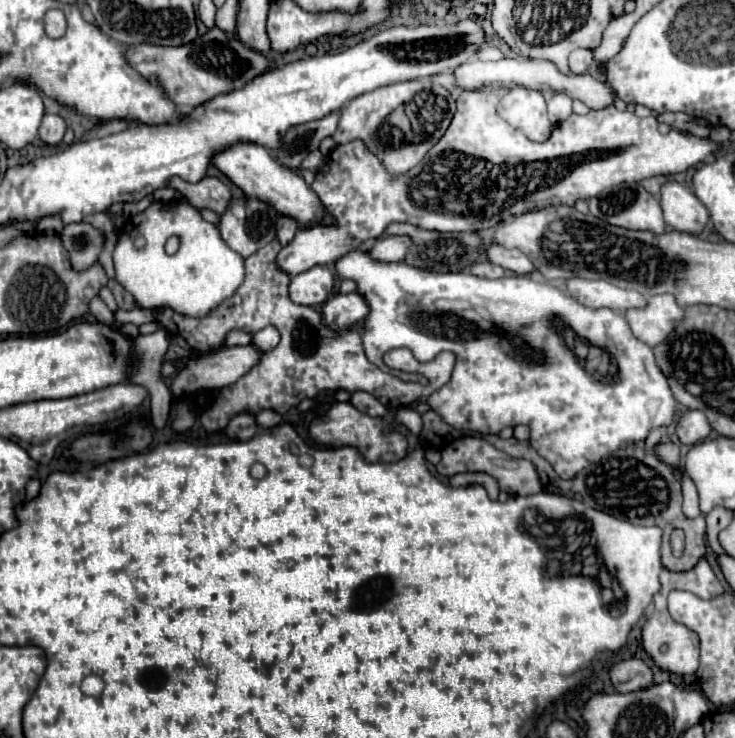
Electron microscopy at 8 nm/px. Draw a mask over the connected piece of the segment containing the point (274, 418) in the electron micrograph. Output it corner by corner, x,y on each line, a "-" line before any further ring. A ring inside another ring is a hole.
262,410
262,412
256,414
256,422
262,428
272,428
272,426
276,426
276,424
282,422
282,416
278,412
274,412
274,410

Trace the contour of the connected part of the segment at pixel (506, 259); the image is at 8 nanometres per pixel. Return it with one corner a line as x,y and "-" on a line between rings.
492,244
492,246
488,246
486,256
490,262
494,262
510,272
522,274
522,276
538,272
536,266
530,262
530,258
526,258
526,254
522,254
520,250
508,250
508,248
502,248
500,244

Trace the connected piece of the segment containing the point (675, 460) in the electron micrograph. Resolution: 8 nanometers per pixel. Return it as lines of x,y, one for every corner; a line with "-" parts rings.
672,442
658,444
656,454
660,456
662,462
666,462
666,464
670,464
670,466
678,466
678,464
680,464
680,450
678,450
678,446
672,444

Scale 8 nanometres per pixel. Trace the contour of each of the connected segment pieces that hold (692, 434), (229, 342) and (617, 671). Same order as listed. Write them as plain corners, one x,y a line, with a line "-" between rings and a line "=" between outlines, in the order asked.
690,410
688,414
684,414
676,426
676,434
680,438
682,444
694,446
702,440
706,440
710,436
712,428
710,422
706,422
706,414
702,414
700,410
=
232,330
224,338
224,346
228,346
228,348
232,348
232,346
248,346
248,344
252,344
252,334
244,332
244,330
=
628,658
620,660
610,668
610,682
618,692
634,692
640,688
646,688
652,684
652,672
650,668
638,660
638,658

